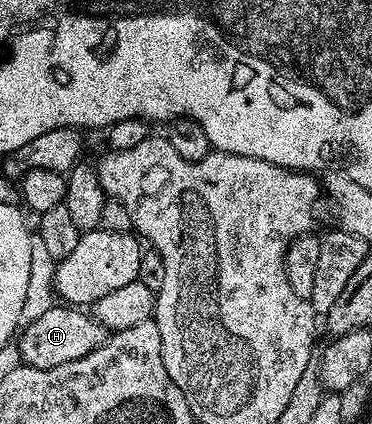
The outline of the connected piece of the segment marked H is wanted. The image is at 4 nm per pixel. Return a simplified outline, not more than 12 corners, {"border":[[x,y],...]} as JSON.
{"border":[[54,304],[21,329],[27,367],[91,353],[108,330],[91,313]]}

